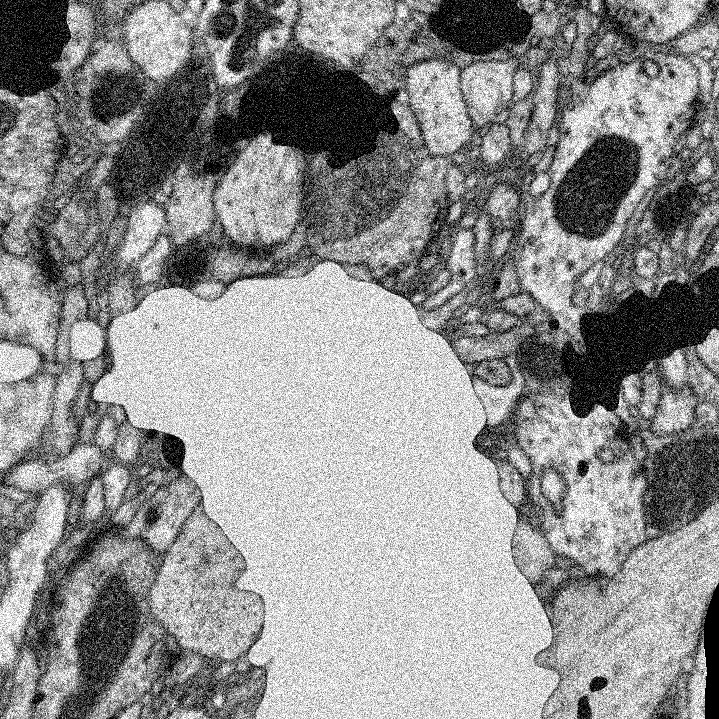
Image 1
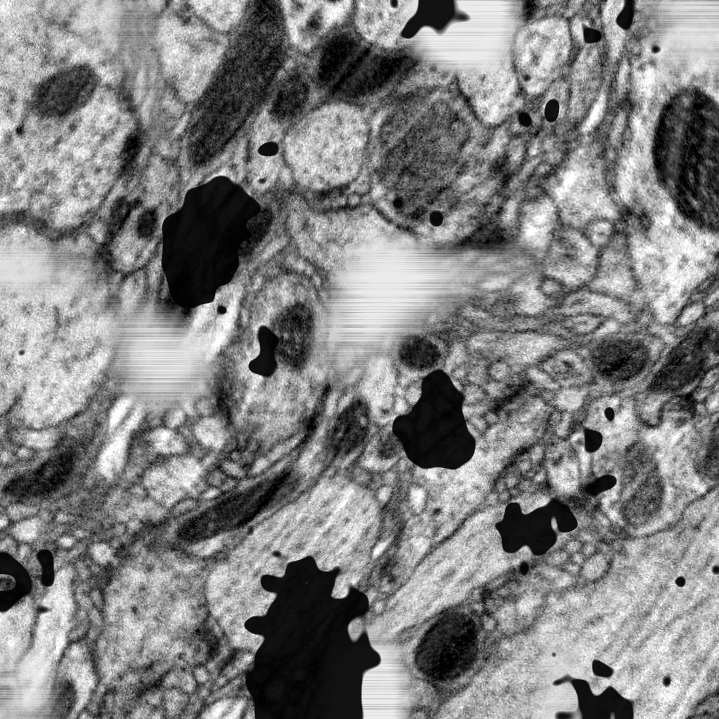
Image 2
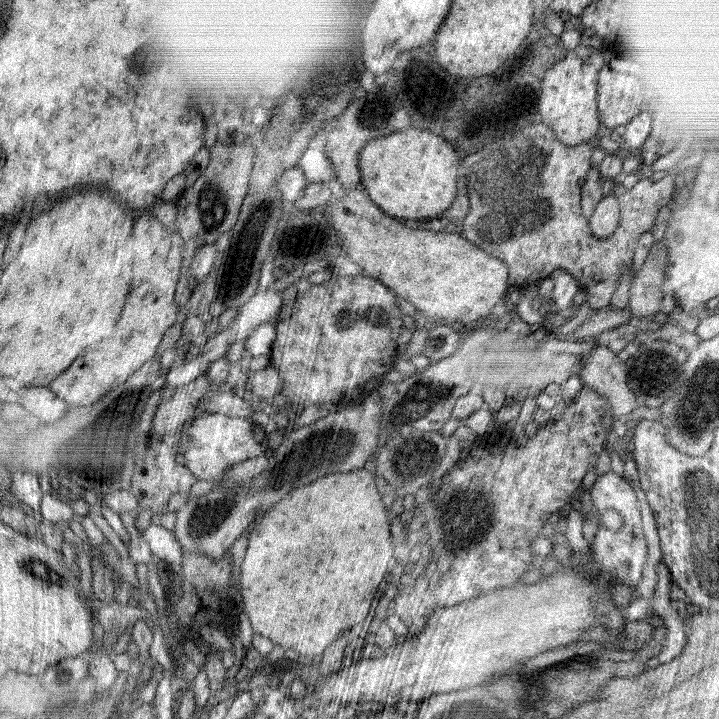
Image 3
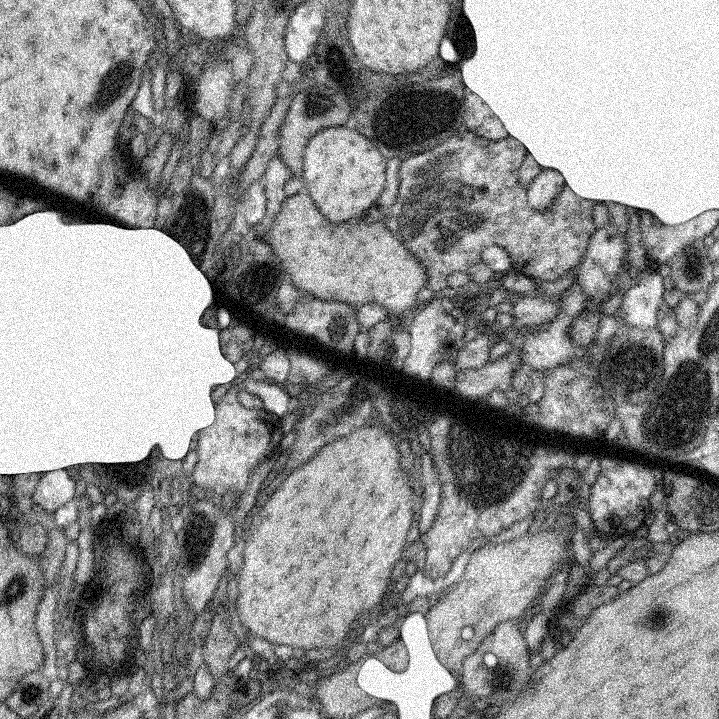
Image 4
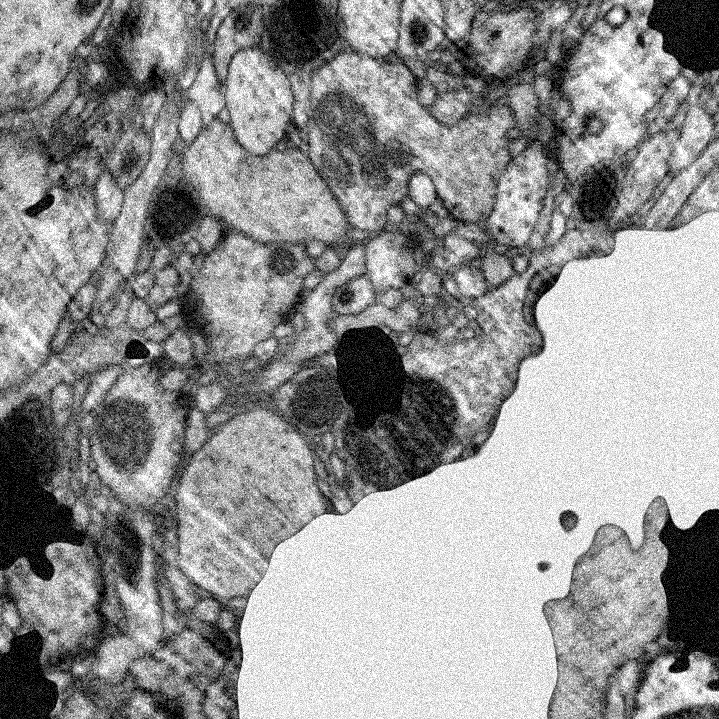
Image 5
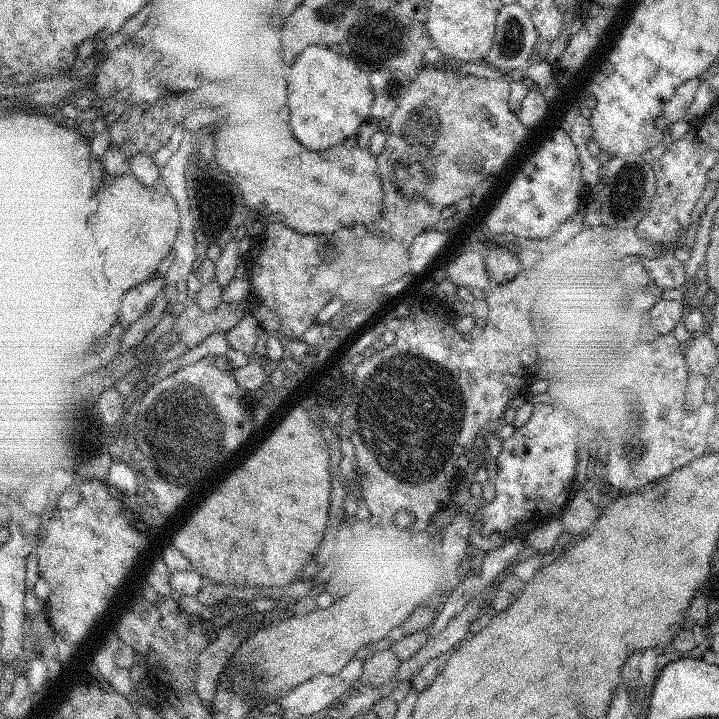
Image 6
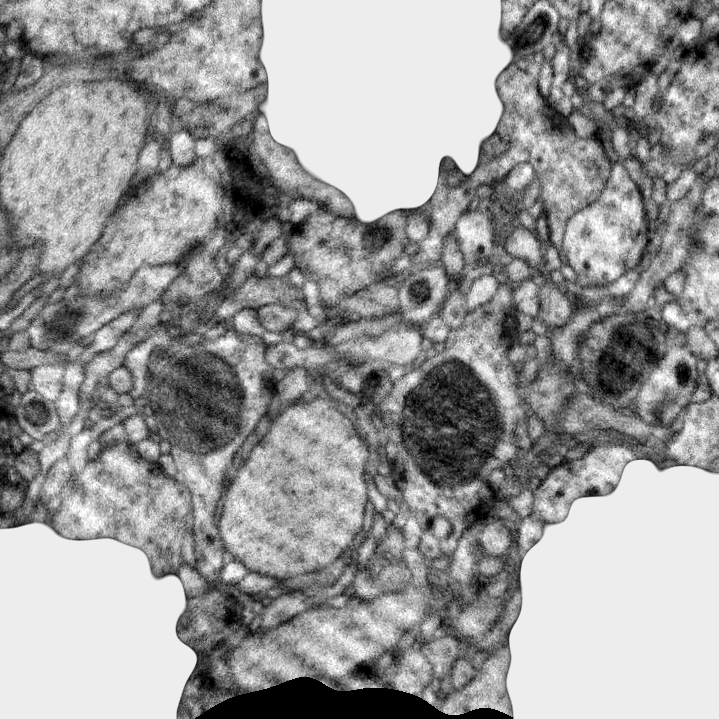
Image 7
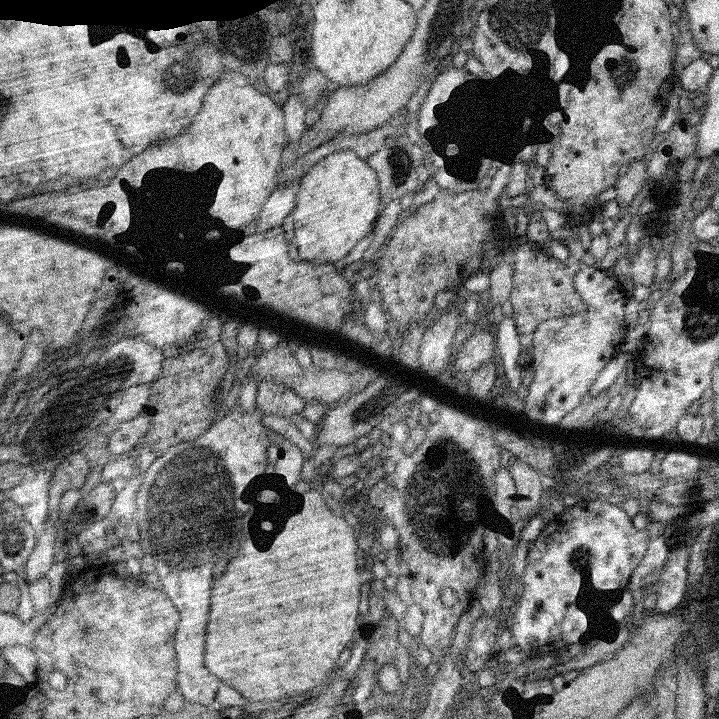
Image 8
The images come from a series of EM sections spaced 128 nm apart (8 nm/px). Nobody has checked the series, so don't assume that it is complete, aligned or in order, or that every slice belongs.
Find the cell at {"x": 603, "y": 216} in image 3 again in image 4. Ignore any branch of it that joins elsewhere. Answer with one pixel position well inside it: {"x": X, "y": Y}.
{"x": 544, "y": 188}

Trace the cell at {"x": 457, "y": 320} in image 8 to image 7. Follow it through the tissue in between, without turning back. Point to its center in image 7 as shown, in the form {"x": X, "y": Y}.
{"x": 476, "y": 234}

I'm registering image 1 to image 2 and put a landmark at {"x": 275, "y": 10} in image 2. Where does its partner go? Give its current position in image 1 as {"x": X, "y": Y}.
{"x": 209, "y": 38}

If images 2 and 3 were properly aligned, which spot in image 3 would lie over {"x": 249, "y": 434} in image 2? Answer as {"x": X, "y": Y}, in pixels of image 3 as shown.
{"x": 288, "y": 393}

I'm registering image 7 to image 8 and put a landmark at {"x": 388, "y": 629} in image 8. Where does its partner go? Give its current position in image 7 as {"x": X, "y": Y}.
{"x": 393, "y": 530}

